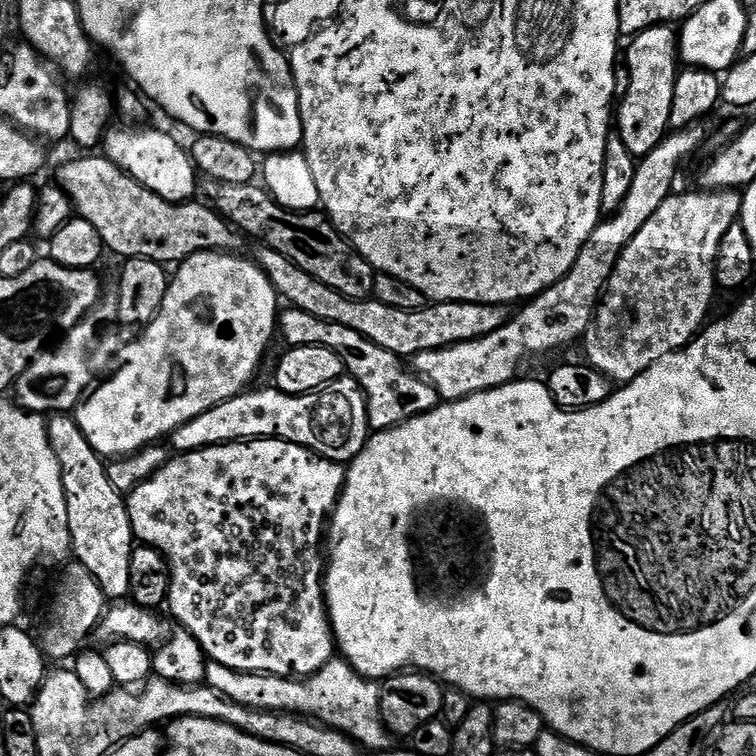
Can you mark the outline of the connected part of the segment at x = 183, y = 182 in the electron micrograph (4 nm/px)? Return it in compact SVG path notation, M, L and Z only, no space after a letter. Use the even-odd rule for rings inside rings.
M116 126L105 136L102 152L121 170L166 202L183 204L191 201L195 197L192 195L198 192L198 173L189 149L185 145L183 148L174 137L164 132L131 132L128 128Z

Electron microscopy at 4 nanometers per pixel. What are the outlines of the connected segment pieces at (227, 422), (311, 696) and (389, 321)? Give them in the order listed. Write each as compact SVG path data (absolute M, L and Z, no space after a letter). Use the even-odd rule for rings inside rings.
M345 374L319 392L304 396L287 396L275 386L261 392L245 390L230 398L206 414L198 414L186 422L170 437L170 444L177 453L196 452L200 448L212 448L216 444L234 444L249 440L285 440L303 448L309 448L327 460L347 465L364 449L370 429L368 426L368 403L358 382Z
M343 658L332 659L329 664L322 666L322 670L307 677L306 682L300 678L287 676L264 676L261 672L239 672L230 670L221 664L209 663L206 683L209 688L221 692L227 700L238 702L242 706L271 712L294 712L318 720L327 728L336 728L339 732L345 732L351 740L356 741L361 749L369 748L372 752L384 752L394 743L392 733L388 731L388 727L384 725L384 720L380 717L380 684L359 676Z
M260 246L254 253L254 259L260 269L270 278L277 297L281 301L289 300L291 307L302 310L306 314L314 314L314 318L325 320L338 326L350 326L350 330L358 330L362 338L370 338L374 346L382 346L382 350L390 350L390 354L401 358L415 358L426 350L449 348L452 344L461 344L482 338L486 334L494 334L494 330L508 321L510 312L503 304L438 304L429 303L428 307L417 312L394 310L394 306L386 306L375 298L351 300L338 290L330 290L318 278L306 274L289 256L278 254L278 250Z

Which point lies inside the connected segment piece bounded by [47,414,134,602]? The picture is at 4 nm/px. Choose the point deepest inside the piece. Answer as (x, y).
(102, 540)

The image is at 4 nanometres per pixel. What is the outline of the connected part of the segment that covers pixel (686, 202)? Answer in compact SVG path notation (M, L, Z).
M695 190L685 196L673 194L654 210L650 222L634 234L634 238L622 250L614 266L614 274L608 279L607 289L596 305L596 315L592 318L592 327L583 341L587 363L597 368L603 376L617 385L628 384L638 378L654 362L666 358L672 352L692 343L699 337L712 308L712 299L718 293L716 282L716 255L718 242L730 230L732 224L740 219L741 193L736 190L727 192L709 192Z

